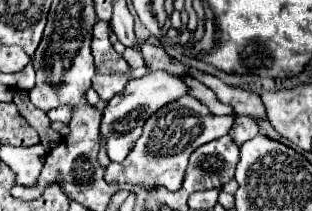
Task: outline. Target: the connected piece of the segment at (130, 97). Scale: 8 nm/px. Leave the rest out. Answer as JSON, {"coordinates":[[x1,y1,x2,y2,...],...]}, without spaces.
{"coordinates":[[150,71,142,79,132,79,124,87,124,93,112,97,106,103,106,109,102,111,102,121,100,121,100,137,106,141,106,153,110,161,116,161,116,163,124,161,134,141,138,139,146,119,152,113,156,113,156,109,168,105,168,101,174,101,176,97,182,97,182,95,186,95,186,85,180,77,168,75,166,71]]}

